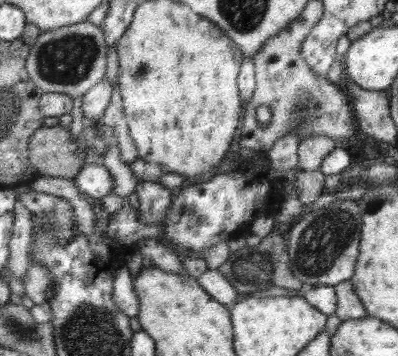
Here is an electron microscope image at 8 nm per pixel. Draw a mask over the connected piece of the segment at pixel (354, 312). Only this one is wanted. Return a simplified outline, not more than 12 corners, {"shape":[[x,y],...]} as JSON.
{"shape":[[349,281],[334,286],[335,315],[328,316],[327,332],[334,334],[343,321],[367,313]]}

